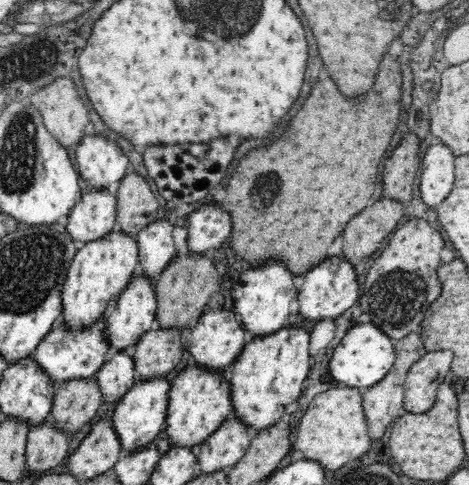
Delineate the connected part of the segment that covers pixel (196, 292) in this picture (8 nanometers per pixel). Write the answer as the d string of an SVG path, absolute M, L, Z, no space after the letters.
M191 251L183 258L175 254L155 281L156 319L160 328L177 328L187 333L192 323L203 314L203 308L213 300L220 287L221 276L215 267L218 257L218 254L195 254Z

